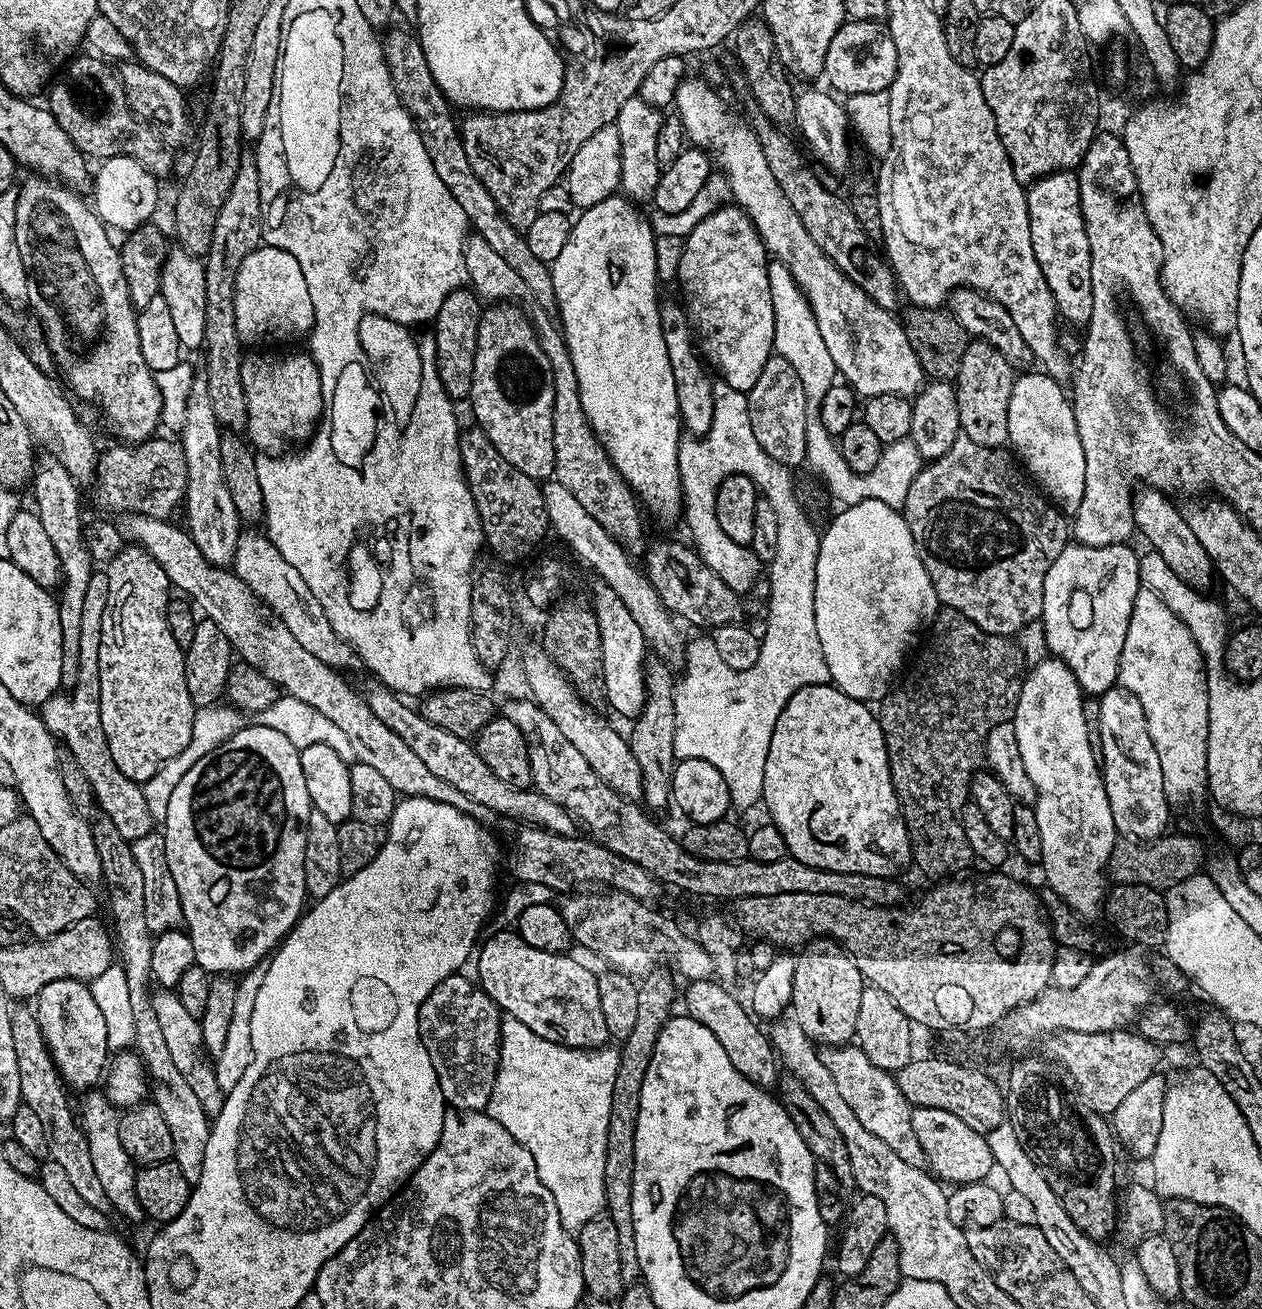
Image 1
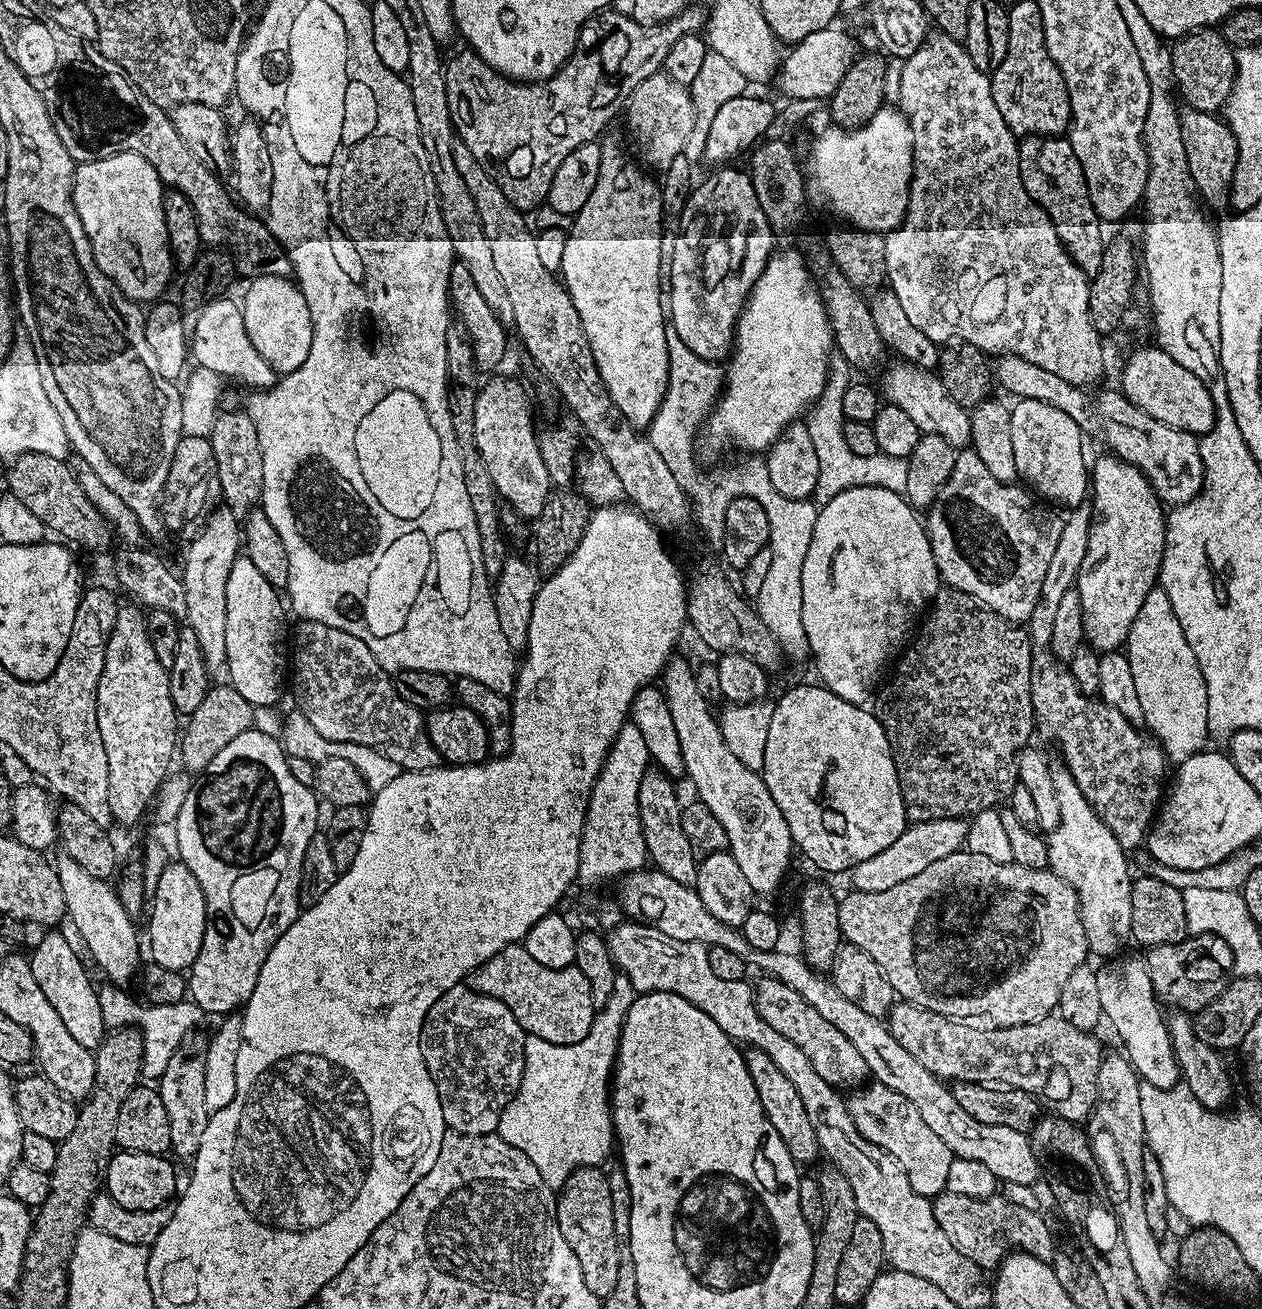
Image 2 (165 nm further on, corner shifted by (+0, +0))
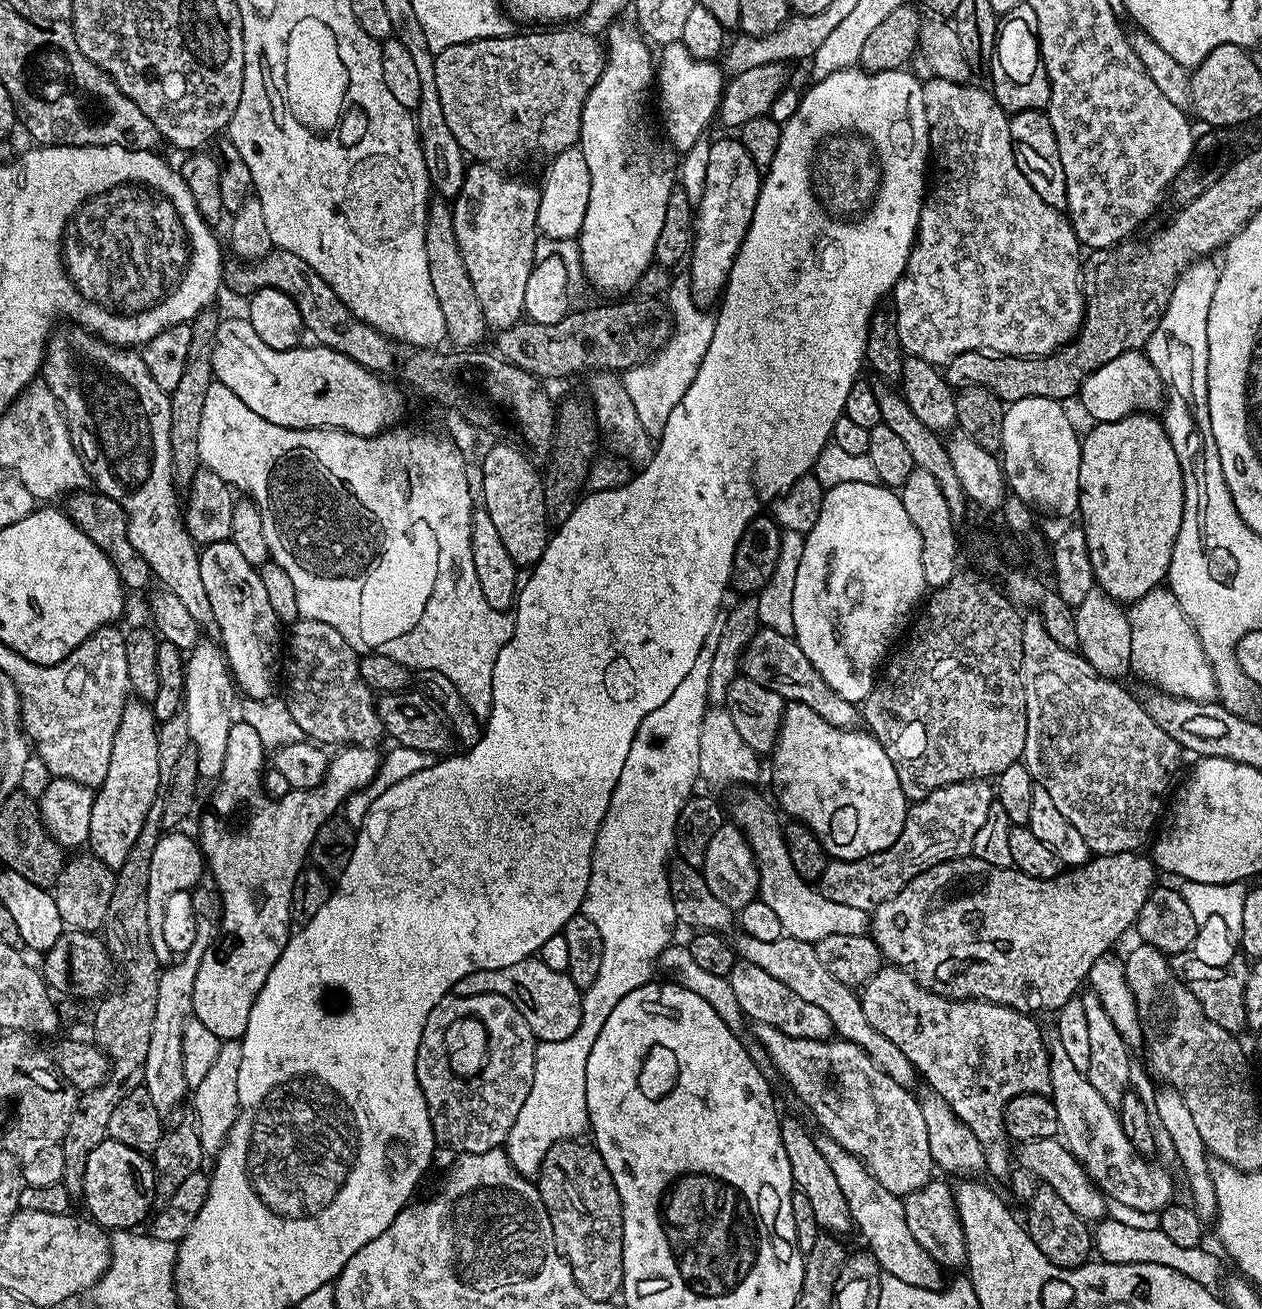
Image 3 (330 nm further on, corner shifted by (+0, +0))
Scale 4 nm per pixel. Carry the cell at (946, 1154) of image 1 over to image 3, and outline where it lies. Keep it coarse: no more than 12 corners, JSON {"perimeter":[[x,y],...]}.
{"perimeter":[[756,1024],[768,1064],[898,1197],[934,1179],[919,1099],[854,1042]]}

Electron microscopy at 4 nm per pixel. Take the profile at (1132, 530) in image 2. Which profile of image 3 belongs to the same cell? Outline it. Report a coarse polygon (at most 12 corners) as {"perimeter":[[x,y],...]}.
{"perimeter":[[1163,423],[1096,424],[1079,519],[1096,582],[1165,583],[1184,479]]}

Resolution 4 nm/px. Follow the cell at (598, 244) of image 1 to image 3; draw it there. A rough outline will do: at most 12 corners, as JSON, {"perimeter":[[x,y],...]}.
{"perimeter":[[607,29],[582,110],[584,274],[628,294],[654,264],[678,152],[644,109],[653,49]]}

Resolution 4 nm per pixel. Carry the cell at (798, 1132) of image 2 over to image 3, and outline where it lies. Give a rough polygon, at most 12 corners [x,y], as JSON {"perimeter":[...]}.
{"perimeter":[[780,1122],[792,1183],[820,1229],[853,1231],[850,1206],[816,1136]]}

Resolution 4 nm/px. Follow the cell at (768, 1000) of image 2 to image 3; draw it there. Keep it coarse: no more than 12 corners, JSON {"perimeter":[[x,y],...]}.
{"perimeter":[[737,959],[727,979],[749,1021],[827,1040],[830,1018]]}

